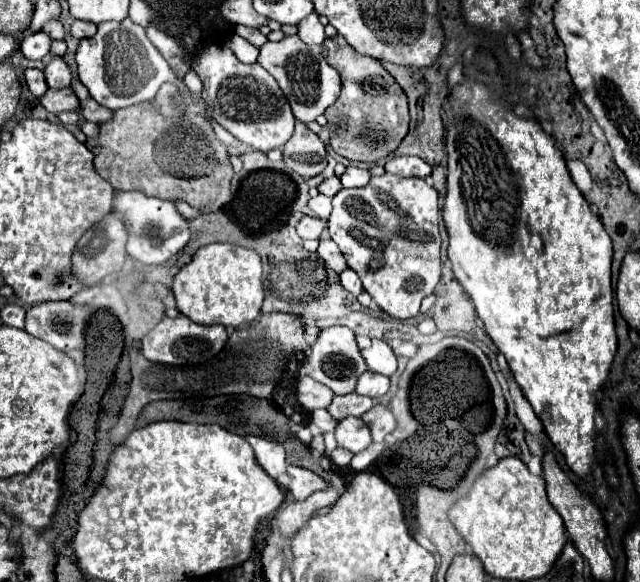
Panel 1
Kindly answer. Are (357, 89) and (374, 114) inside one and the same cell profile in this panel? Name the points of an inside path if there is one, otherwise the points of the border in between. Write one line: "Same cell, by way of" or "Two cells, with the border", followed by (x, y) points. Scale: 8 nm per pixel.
Same cell, by way of (369, 110)

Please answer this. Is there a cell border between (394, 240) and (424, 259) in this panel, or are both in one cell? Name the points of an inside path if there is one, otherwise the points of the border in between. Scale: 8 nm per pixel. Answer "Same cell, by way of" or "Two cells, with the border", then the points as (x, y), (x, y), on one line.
Same cell, by way of (426, 257)

